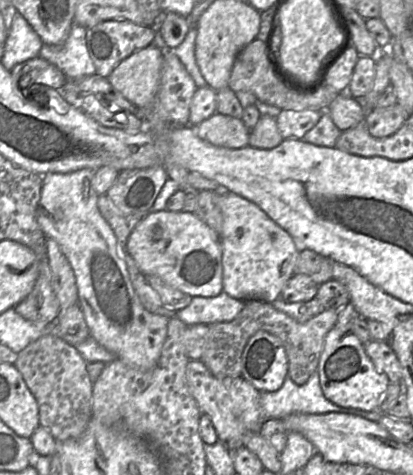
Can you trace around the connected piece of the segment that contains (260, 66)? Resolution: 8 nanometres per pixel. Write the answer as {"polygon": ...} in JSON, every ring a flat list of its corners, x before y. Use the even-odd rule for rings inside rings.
{"polygon":[[255,39,246,45,236,56,234,61,229,83,229,89,233,92,247,91,256,96,258,100,268,105,276,106,282,110,316,110,327,111,333,100,339,93,329,88,322,88,311,95,298,94,287,88,274,75,271,65,265,54,264,41]]}

